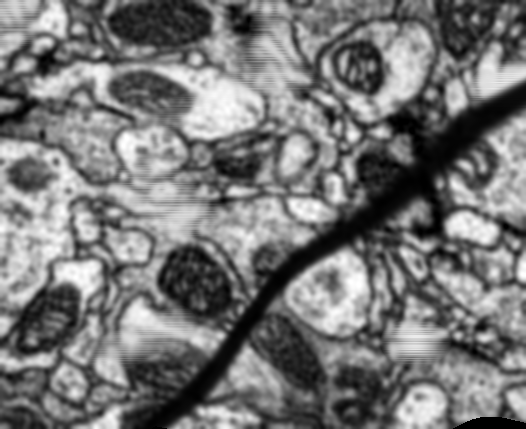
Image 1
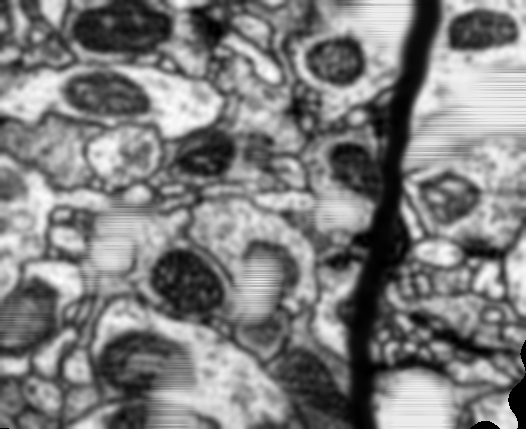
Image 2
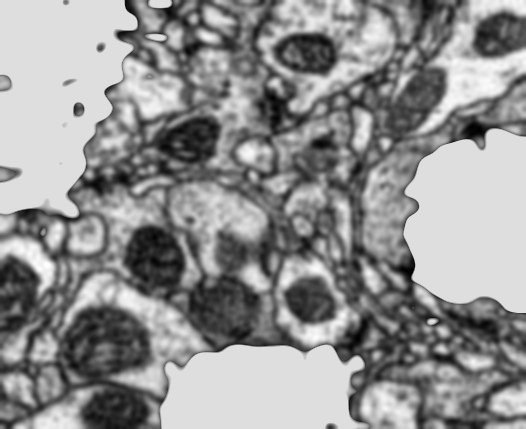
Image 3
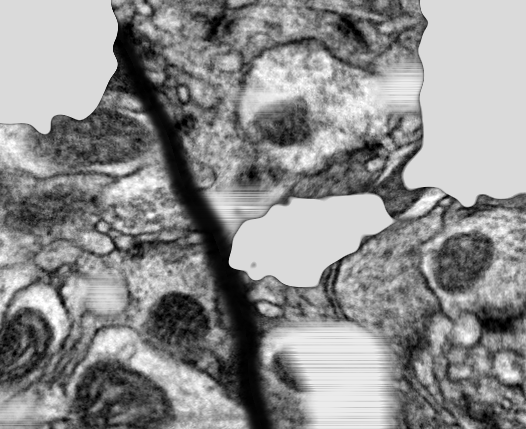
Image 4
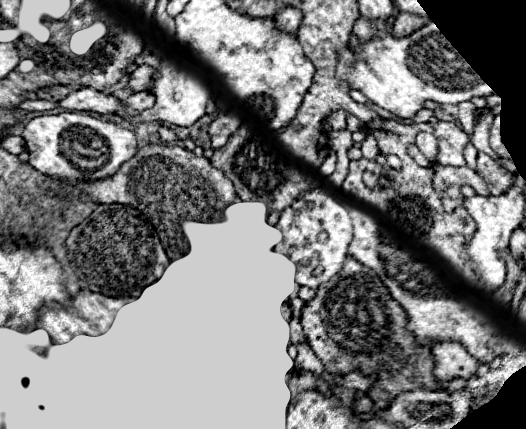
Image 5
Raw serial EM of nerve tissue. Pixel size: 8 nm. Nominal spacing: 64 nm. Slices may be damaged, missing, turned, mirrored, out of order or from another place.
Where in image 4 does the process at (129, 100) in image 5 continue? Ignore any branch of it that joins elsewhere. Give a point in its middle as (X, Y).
(313, 313)

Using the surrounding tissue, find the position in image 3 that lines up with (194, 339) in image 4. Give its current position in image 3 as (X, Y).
(171, 271)

